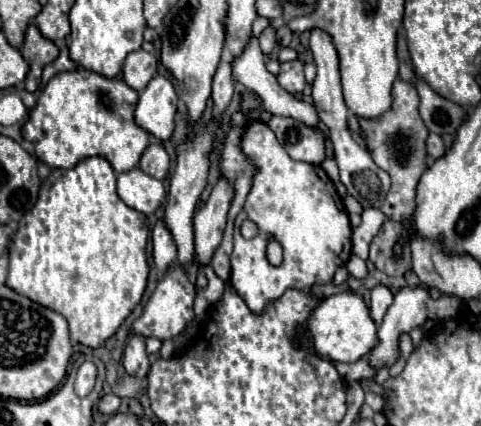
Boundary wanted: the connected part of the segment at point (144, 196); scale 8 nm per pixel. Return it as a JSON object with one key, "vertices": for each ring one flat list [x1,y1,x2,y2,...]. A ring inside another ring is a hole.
{"vertices":[[139,167,117,175,117,193,129,207,143,215,151,215,165,199,163,183]]}

